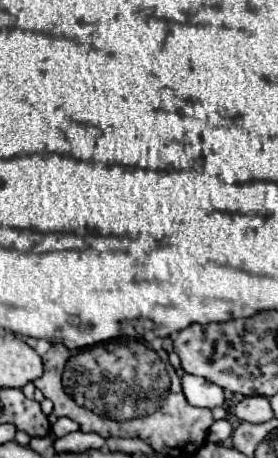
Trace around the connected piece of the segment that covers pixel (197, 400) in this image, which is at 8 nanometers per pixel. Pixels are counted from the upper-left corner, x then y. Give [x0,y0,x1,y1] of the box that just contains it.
[182,374,224,408]

